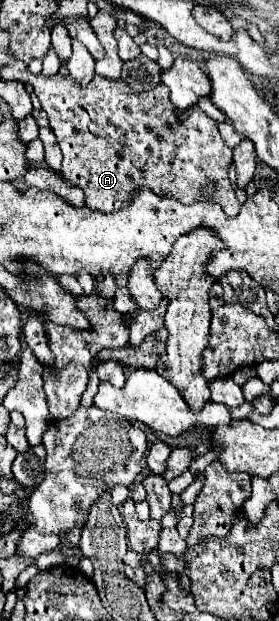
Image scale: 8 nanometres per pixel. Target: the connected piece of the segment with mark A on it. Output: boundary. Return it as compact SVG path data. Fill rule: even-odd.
M30 75L28 83L34 87L42 109L48 113L50 129L54 131L64 153L60 175L68 183L74 183L84 191L86 207L112 213L128 205L128 197L132 191L148 187L154 189L154 193L158 195L168 195L182 203L194 203L200 199L220 203L224 213L230 217L240 213L242 205L236 199L234 187L228 177L228 169L232 165L232 149L222 141L218 133L218 123L212 121L198 105L186 111L176 109L170 101L170 91L166 89L166 85L158 85L148 93L136 93L122 79L110 81L100 75L96 75L88 87L80 87L70 75L62 79L56 79L56 75L44 79L40 77L44 75ZM208 185L214 187L214 195L210 197L202 195L202 189Z

